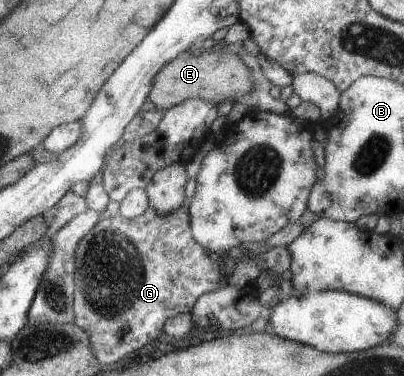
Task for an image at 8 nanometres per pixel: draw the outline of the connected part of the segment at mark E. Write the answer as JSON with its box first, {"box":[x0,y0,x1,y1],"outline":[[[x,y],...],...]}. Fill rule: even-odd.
{"box":[146,49,254,110],"outline":[[[189,49],[172,57],[152,79],[152,87],[146,99],[150,101],[156,110],[167,110],[184,99],[202,99],[212,105],[218,105],[222,101],[246,102],[247,94],[254,91],[252,85],[252,71],[235,53],[224,50],[206,53]]]}

